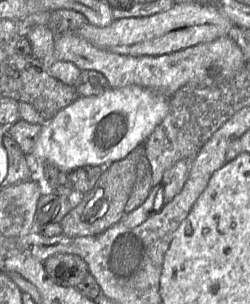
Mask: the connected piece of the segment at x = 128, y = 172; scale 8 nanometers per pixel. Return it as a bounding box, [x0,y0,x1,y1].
[60,145,143,237]

